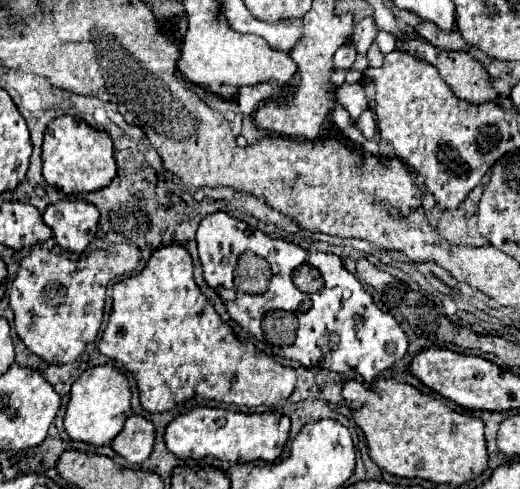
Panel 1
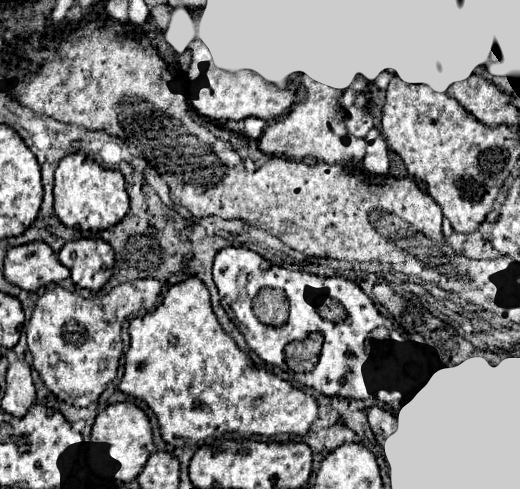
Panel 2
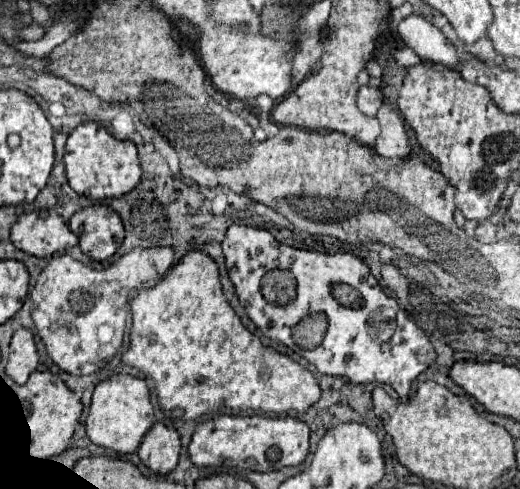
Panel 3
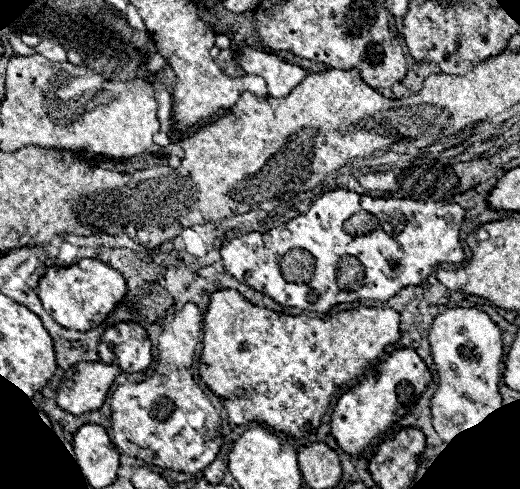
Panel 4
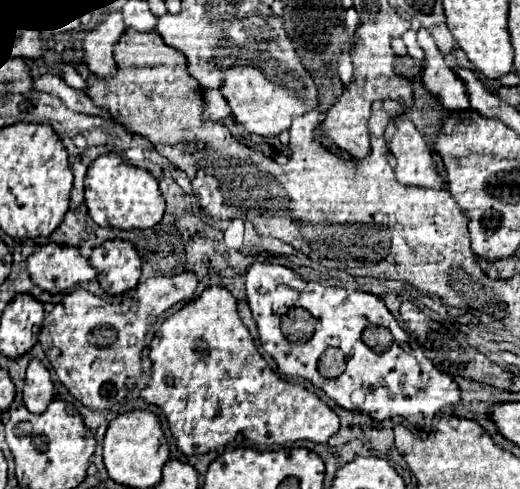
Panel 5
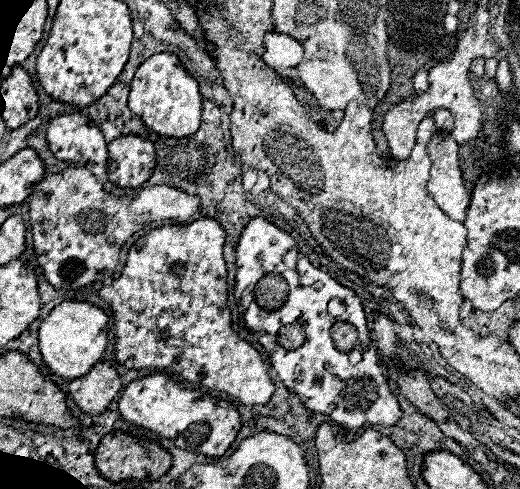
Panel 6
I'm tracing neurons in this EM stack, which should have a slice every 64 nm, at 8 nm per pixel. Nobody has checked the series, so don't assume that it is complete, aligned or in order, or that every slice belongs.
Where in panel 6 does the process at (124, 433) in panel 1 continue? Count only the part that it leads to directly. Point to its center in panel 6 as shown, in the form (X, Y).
(94, 393)

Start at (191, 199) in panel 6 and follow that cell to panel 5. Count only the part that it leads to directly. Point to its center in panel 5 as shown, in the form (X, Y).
(95, 347)

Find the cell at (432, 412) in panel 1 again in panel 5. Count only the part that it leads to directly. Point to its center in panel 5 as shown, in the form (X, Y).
(459, 470)

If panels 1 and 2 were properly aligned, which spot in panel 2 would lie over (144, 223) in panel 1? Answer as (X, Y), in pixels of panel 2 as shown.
(159, 255)

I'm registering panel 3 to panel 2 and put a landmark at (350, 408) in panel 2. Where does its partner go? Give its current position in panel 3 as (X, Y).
(352, 385)

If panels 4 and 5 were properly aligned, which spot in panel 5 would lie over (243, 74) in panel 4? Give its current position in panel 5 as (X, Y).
(388, 143)

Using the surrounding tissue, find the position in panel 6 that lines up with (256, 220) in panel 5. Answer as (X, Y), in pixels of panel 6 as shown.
(278, 173)

